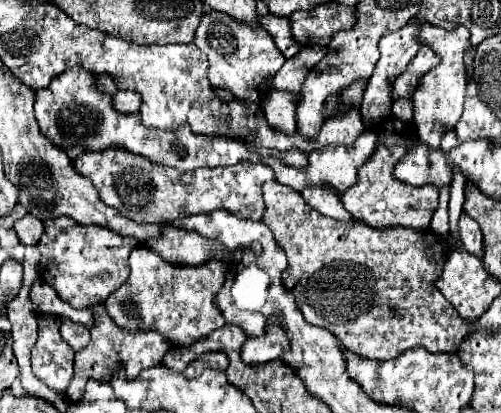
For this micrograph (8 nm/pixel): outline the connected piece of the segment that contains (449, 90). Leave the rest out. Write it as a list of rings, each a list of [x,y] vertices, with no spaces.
[[[418,22],[418,28],[420,28],[418,44],[430,46],[440,56],[440,64],[434,66],[428,74],[424,74],[412,92],[414,124],[418,130],[420,142],[426,142],[426,146],[430,148],[440,148],[442,136],[446,134],[446,130],[456,126],[462,114],[464,98],[468,92],[468,74],[466,74],[464,56],[466,56],[466,50],[472,50],[472,42],[470,42],[470,32],[466,30],[466,26],[444,30],[438,26],[430,26],[428,22]]]

